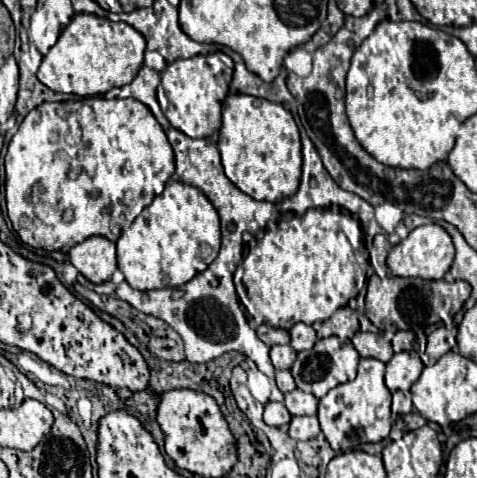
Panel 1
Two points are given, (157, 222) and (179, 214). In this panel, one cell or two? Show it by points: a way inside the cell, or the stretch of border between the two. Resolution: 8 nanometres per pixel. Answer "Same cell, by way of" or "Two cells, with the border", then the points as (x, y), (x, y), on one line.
Same cell, by way of (168, 220)

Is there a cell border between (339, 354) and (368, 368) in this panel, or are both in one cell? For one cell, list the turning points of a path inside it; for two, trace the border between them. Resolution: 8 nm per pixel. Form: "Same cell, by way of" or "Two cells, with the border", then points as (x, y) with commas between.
Two cells, with the border (319, 400), (333, 387), (355, 379), (358, 373), (360, 358)

